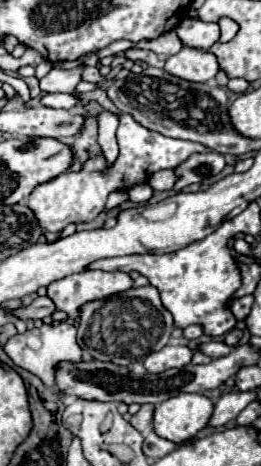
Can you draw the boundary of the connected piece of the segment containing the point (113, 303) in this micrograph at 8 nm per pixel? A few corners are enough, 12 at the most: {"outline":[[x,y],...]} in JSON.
{"outline":[[153,286],[89,302],[79,346],[129,366],[167,346],[171,314]]}

